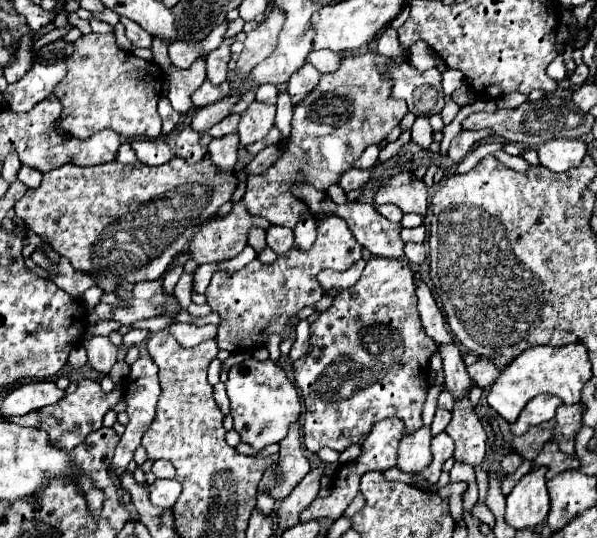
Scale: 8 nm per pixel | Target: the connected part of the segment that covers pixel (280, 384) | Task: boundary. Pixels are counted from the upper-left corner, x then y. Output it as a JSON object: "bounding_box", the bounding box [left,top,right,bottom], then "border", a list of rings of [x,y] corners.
{"bounding_box":[225,357,301,449],"border":[[[255,357],[243,359],[229,371],[225,387],[231,401],[233,429],[241,435],[241,443],[251,445],[253,449],[263,449],[267,445],[279,443],[287,435],[289,427],[299,419],[301,403],[297,389],[287,379],[285,371],[271,359],[265,361],[257,361]]]}

